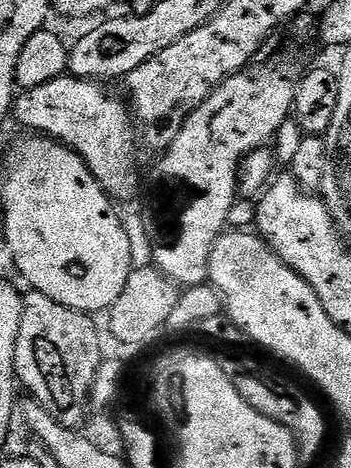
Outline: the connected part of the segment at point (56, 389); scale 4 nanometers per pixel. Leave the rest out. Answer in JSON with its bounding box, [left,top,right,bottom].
[16,292,102,429]

